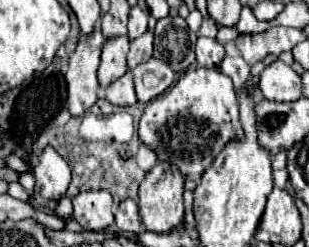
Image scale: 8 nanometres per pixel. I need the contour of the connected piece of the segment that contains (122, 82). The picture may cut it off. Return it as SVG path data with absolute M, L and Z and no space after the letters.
M127 71L121 79L117 79L115 83L111 83L107 87L107 93L105 93L107 101L111 101L113 105L117 107L129 107L129 105L135 105L137 103L137 97L135 97L135 89L133 89L133 75L131 71Z

